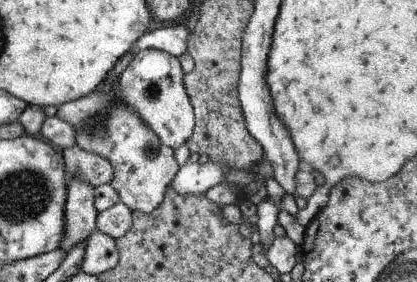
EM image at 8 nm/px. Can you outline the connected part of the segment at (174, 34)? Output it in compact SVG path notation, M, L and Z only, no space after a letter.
M178 23L161 26L143 33L133 44L134 54L140 50L154 48L167 52L174 57L183 54L187 48L189 30Z

